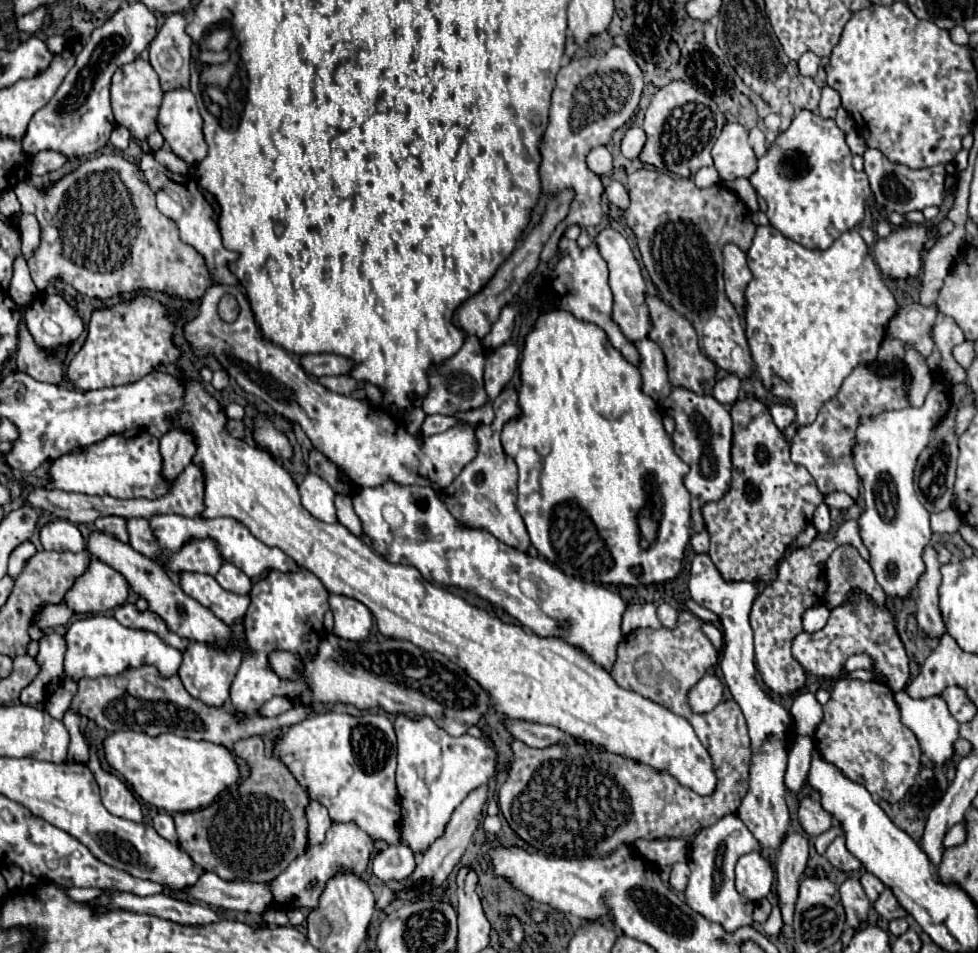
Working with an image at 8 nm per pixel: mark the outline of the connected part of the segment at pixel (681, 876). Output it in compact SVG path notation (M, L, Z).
M674 863L672 875L670 875L670 887L676 891L684 891L684 887L688 883L688 875L690 875L690 869L686 863Z

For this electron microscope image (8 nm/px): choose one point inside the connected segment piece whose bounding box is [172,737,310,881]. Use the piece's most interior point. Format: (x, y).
(256, 836)

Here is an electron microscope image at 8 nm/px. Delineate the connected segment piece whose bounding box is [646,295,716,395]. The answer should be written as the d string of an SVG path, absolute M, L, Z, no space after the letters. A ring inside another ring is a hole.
M646 295L646 305L650 309L650 319L652 319L652 329L648 337L662 349L666 357L670 385L690 389L698 395L710 395L716 383L716 365L700 353L698 337L696 337L692 323L682 313L678 313L668 303L664 303L658 295Z

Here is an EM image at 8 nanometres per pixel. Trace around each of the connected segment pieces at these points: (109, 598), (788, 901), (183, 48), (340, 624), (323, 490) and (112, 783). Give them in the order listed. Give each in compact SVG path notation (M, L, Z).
M92 559L88 571L76 579L64 601L74 613L106 613L124 605L126 599L126 579L106 563Z
M788 833L780 845L776 857L776 879L778 879L778 901L782 903L784 923L792 923L794 901L798 897L798 879L806 869L810 843L806 835Z
M168 15L148 47L150 65L160 77L162 91L190 87L192 39L186 35L186 25L188 21L184 15Z
M330 595L330 609L334 613L334 635L342 639L364 639L372 627L372 613L370 609L346 595Z
M308 473L306 479L300 483L298 487L300 491L300 499L302 499L302 507L316 517L318 521L324 523L336 523L336 507L334 507L334 495L336 491L318 475Z
M94 749L90 751L90 761L88 761L88 767L94 771L94 777L100 785L100 797L102 797L102 803L104 807L112 813L112 815L118 815L118 817L124 817L128 821L134 821L134 823L140 823L142 821L142 809L140 809L140 803L136 801L136 797L130 793L130 789L126 787L124 781L120 781L118 777L110 775L110 773L104 773L100 769L100 761L94 753Z

